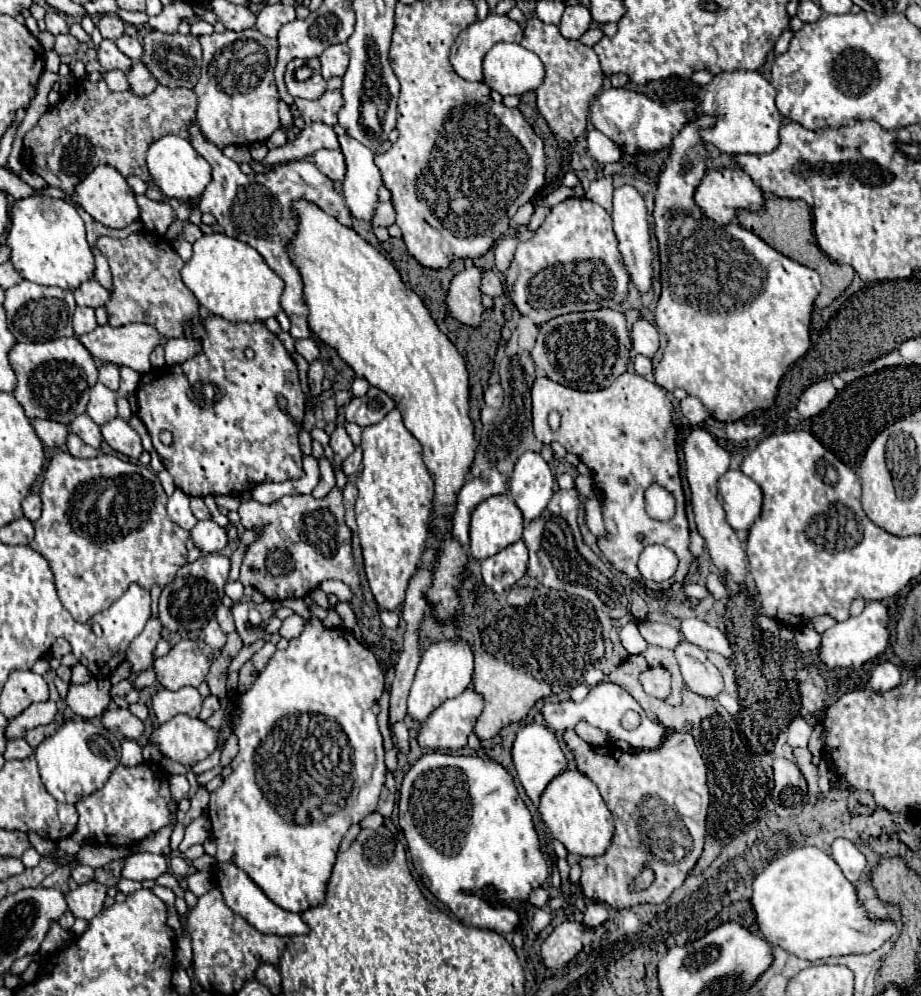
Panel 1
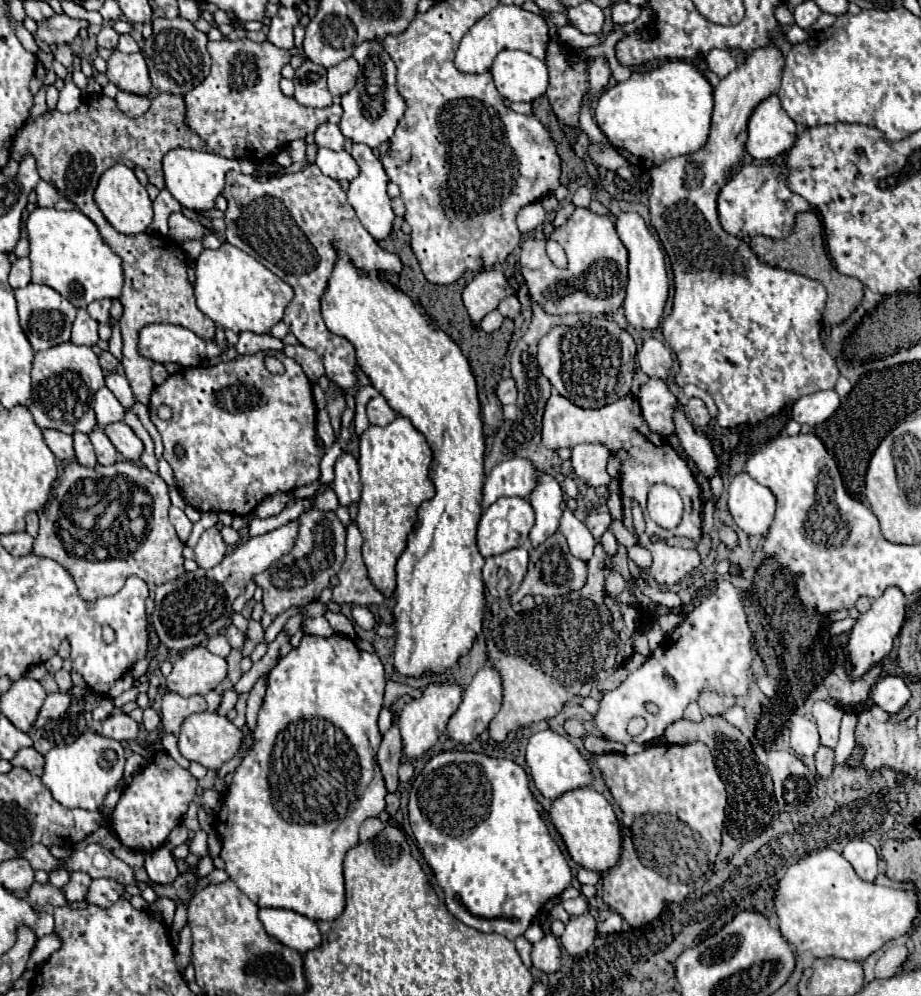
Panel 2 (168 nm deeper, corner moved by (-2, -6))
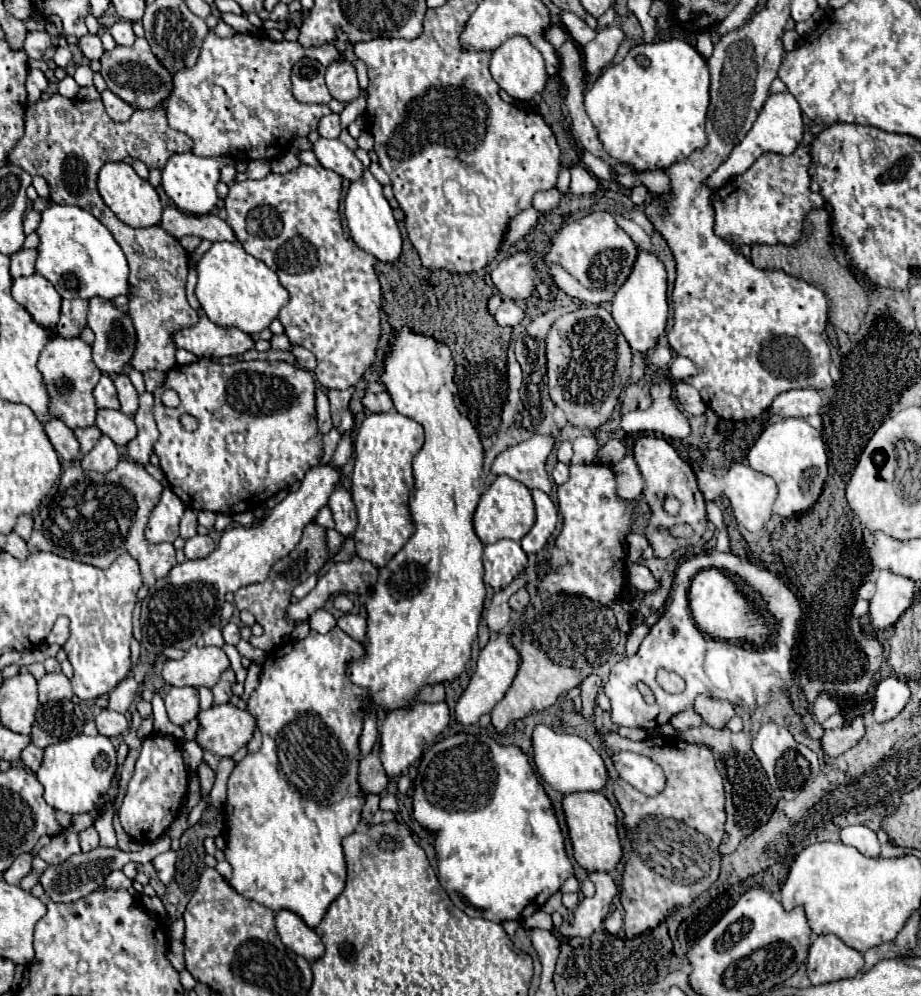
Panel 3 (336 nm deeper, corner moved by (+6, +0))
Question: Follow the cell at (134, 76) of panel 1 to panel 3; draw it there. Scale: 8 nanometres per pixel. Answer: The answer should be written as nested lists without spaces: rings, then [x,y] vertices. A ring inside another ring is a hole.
[[[110,89],[102,91],[102,103],[106,107],[106,113],[114,119],[114,121],[128,121],[130,115],[134,113],[134,107],[128,105],[126,101],[122,101],[118,95],[114,95]]]

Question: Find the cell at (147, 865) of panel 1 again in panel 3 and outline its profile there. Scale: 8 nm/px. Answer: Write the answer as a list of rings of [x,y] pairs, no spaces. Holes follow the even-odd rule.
[[[166,851],[166,853],[160,853],[158,857],[152,859],[152,865],[158,873],[158,879],[168,885],[174,877],[174,863],[176,863],[176,853],[174,851]]]

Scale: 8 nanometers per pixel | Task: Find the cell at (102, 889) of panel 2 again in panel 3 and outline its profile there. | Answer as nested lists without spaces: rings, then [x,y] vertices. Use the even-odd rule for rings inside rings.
[[[114,871],[104,879],[106,889],[128,889],[130,885],[132,885],[132,881],[122,871]]]

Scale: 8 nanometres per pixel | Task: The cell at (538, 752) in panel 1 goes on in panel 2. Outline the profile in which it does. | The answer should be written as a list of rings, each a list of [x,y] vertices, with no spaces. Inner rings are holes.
[[[550,729],[538,731],[530,737],[528,749],[526,749],[526,761],[528,761],[530,775],[532,775],[536,789],[552,801],[558,799],[560,795],[564,795],[566,791],[588,787],[592,783],[592,769],[590,769],[588,759],[574,747],[574,743],[570,739],[558,735]]]

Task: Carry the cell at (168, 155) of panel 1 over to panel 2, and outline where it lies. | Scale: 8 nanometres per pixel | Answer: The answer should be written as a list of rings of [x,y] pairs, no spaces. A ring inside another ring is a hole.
[[[172,149],[164,155],[164,177],[166,177],[166,189],[174,195],[174,199],[192,211],[212,211],[216,205],[216,197],[222,193],[224,177],[228,171],[237,171],[253,175],[254,164],[248,159],[226,159],[222,155],[206,153],[206,151],[192,151],[192,149]]]

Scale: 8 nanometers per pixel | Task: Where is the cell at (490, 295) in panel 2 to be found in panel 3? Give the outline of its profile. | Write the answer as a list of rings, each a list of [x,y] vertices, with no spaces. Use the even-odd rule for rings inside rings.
[[[514,253],[506,259],[502,259],[490,273],[494,287],[500,291],[506,299],[528,299],[530,295],[538,295],[542,299],[548,299],[548,285],[540,283],[536,285],[536,269],[530,263],[528,253]]]

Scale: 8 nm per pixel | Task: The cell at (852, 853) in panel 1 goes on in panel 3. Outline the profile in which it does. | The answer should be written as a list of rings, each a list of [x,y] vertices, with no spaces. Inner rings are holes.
[[[854,825],[854,827],[844,827],[840,831],[840,841],[844,845],[856,847],[862,855],[866,857],[878,857],[880,855],[880,845],[876,839],[876,833],[870,831],[864,825]]]

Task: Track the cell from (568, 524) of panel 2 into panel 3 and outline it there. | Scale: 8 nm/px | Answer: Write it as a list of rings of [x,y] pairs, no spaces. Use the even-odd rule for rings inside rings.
[[[530,437],[528,441],[522,441],[514,447],[508,447],[502,451],[494,463],[490,473],[494,477],[508,475],[528,489],[542,489],[546,495],[552,491],[552,483],[548,479],[548,473],[544,469],[546,457],[552,451],[554,437]]]

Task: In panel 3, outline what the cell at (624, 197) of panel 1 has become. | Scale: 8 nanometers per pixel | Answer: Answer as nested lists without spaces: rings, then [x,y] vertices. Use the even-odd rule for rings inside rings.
[[[638,247],[638,257],[634,261],[632,273],[628,275],[626,283],[618,289],[616,297],[612,299],[612,317],[618,323],[622,335],[630,343],[632,351],[646,353],[664,333],[666,319],[668,319],[668,301],[666,301],[666,267],[664,263],[650,251]]]

